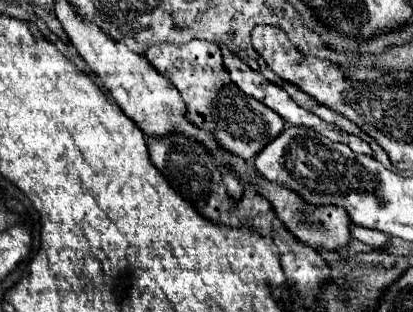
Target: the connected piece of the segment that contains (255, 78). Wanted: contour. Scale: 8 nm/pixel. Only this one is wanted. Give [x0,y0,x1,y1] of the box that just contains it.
[222,47,372,155]

